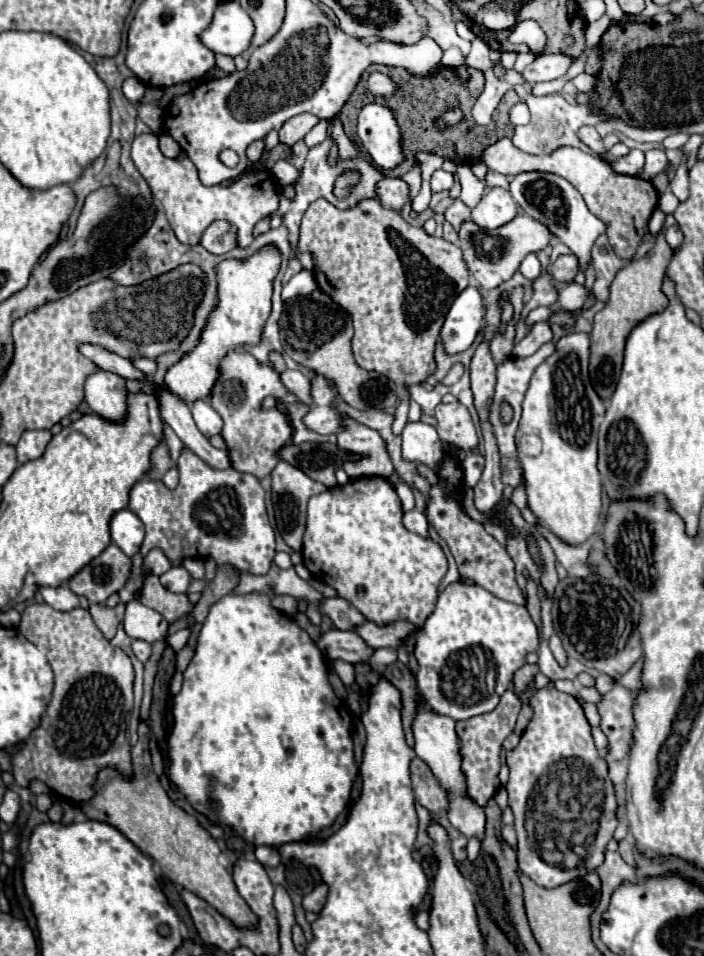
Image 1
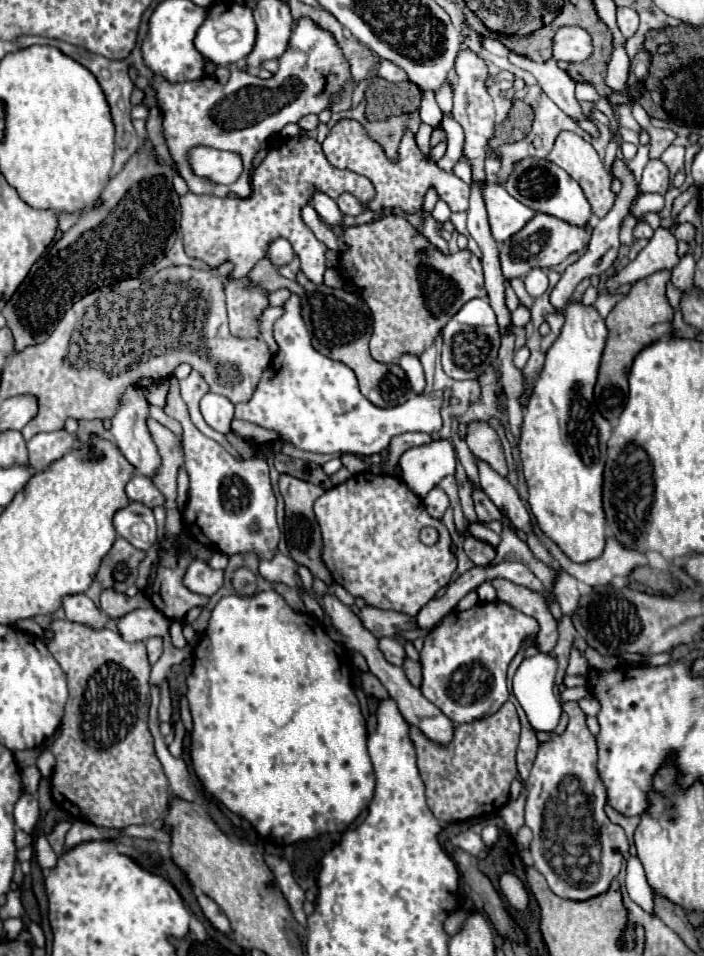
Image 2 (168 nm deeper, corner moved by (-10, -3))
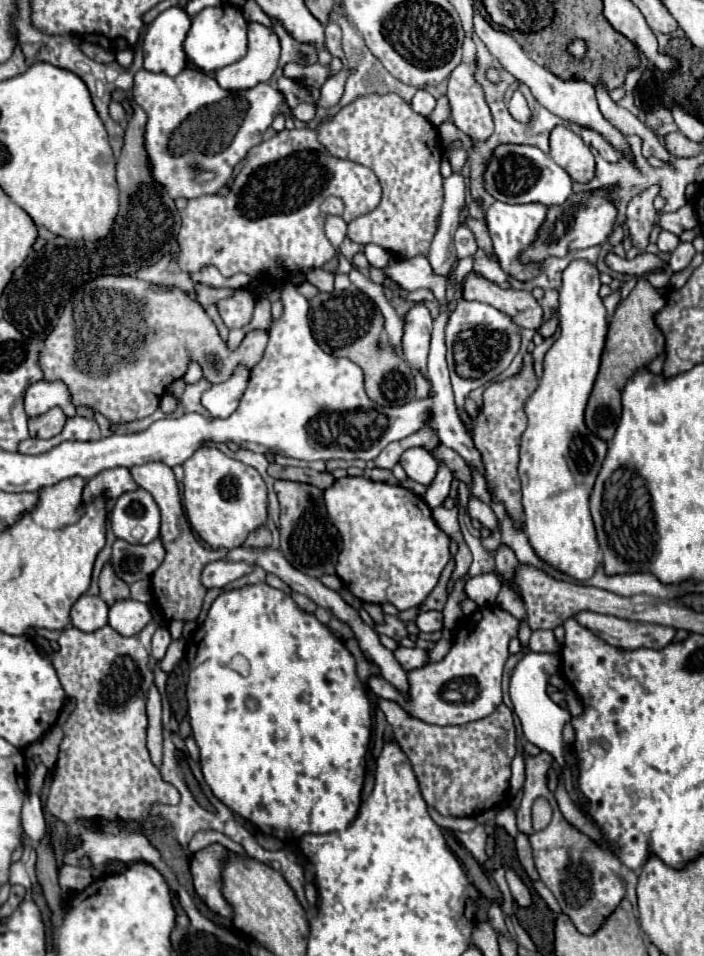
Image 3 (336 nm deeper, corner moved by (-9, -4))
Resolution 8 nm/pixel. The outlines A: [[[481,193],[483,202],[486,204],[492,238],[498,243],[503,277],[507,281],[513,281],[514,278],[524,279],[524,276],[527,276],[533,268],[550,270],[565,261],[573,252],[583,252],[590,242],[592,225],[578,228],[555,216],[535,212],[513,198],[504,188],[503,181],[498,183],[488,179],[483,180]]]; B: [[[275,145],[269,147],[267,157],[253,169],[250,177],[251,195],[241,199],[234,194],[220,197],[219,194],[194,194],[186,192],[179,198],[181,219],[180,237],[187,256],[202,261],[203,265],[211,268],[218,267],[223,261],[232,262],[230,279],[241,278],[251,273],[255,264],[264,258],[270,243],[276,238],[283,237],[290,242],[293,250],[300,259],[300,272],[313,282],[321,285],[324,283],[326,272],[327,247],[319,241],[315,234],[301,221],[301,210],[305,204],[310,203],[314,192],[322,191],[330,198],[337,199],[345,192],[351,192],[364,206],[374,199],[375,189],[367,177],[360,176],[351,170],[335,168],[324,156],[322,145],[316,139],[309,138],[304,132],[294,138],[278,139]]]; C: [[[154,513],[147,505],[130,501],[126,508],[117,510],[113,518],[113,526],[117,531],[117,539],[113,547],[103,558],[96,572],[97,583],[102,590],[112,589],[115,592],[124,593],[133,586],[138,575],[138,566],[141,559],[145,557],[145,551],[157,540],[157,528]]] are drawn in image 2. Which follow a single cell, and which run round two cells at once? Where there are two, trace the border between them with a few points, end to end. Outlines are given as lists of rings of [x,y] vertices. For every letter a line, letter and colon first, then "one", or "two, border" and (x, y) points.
A: two, border (536, 212), (513, 235), (498, 244)
B: one
C: two, border (118, 537), (126, 539), (144, 553)

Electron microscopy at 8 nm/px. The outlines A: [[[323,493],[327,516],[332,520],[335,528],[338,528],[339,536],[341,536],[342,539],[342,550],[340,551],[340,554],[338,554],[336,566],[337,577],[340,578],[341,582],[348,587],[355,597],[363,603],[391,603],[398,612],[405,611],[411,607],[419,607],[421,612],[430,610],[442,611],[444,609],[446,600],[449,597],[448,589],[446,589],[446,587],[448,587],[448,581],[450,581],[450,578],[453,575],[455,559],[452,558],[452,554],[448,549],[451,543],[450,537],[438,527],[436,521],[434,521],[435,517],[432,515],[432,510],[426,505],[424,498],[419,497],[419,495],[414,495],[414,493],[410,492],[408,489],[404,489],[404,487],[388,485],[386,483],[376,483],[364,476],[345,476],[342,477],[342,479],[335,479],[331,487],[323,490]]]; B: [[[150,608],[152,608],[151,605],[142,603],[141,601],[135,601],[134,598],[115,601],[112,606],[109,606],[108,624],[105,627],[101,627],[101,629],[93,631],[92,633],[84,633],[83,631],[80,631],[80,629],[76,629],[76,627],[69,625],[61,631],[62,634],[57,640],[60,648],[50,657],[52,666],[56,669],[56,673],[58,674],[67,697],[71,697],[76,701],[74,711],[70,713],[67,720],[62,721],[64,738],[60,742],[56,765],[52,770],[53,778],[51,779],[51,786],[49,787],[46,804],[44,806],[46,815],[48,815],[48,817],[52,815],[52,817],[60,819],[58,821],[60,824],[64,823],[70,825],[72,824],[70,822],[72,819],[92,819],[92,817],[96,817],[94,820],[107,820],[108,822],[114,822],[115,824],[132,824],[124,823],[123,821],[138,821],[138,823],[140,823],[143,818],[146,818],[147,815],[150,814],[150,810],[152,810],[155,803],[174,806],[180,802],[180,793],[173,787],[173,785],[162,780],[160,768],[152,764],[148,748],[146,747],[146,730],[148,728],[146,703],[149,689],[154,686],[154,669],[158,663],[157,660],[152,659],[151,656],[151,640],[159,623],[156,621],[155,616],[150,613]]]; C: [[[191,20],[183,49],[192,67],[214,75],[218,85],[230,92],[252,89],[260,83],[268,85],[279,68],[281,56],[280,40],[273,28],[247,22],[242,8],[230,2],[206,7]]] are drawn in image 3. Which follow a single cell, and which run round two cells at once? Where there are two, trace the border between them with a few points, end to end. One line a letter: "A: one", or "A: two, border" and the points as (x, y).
A: two, border (451, 557), (441, 570), (437, 583), (419, 606)
B: two, border (154, 619), (139, 632), (130, 636), (122, 635), (108, 624)
C: two, border (248, 22), (246, 25), (246, 52), (240, 58), (219, 68), (214, 74)

